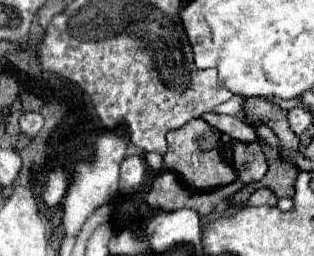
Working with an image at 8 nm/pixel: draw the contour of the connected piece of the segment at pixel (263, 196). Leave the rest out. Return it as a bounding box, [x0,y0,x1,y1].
[247,187,277,206]

